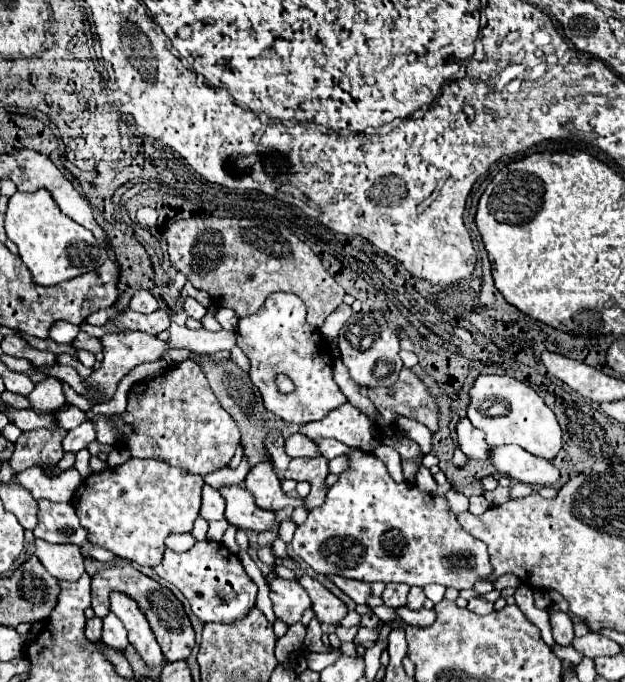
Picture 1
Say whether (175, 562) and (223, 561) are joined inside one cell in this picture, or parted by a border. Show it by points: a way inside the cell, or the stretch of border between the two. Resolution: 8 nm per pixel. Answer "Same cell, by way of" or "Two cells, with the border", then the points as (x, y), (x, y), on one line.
Same cell, by way of (177, 570), (209, 560)

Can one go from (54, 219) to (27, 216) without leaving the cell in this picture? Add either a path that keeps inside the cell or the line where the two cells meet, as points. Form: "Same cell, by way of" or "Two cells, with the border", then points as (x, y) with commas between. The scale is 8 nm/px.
Same cell, by way of (41, 219)

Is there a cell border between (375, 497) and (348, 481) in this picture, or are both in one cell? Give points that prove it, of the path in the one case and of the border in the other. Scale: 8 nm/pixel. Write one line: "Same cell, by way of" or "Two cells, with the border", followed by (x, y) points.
Same cell, by way of (377, 492), (352, 494)

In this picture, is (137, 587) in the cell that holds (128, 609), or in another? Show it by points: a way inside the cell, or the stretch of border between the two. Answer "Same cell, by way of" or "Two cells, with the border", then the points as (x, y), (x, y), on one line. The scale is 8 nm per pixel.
Two cells, with the border (110, 612), (109, 597), (116, 590), (125, 592), (129, 597), (137, 601), (149, 622), (159, 647), (161, 647), (164, 659)

